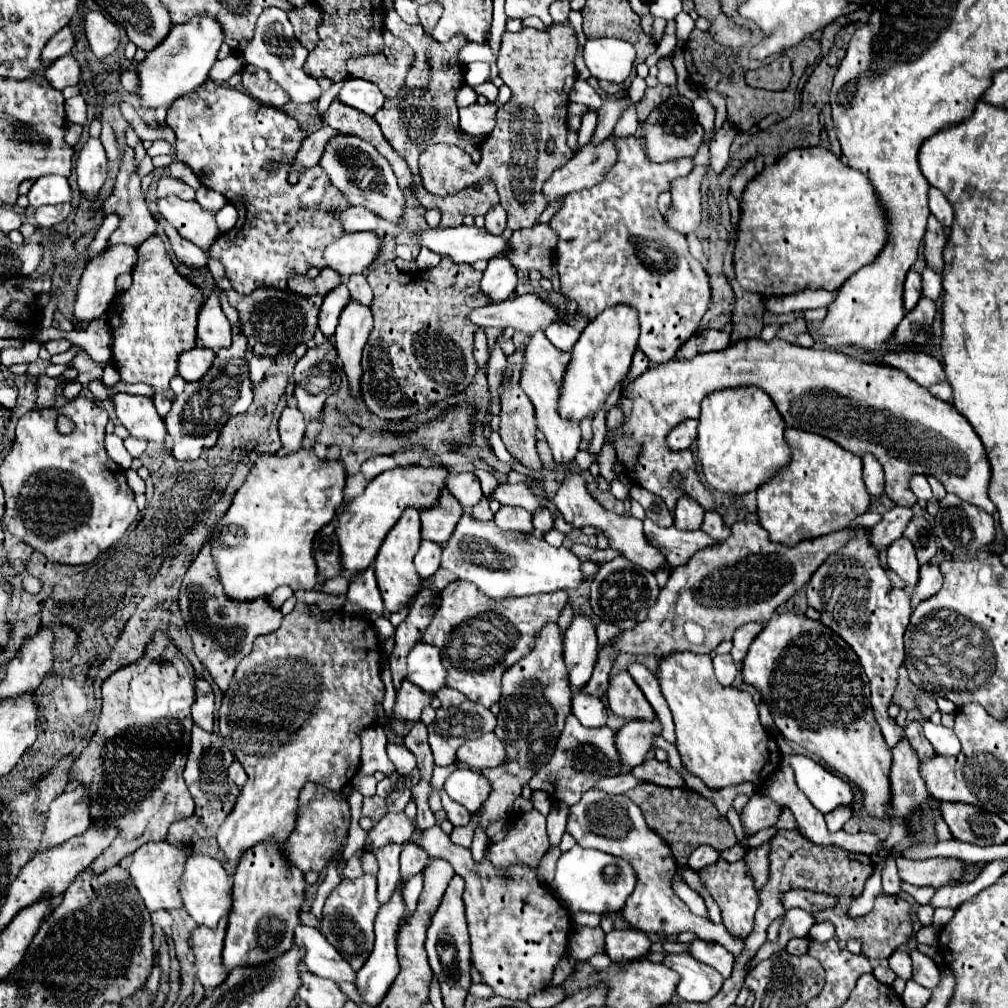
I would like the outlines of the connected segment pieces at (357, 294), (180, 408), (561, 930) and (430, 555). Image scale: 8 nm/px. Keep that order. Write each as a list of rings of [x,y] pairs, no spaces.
[[[352,275],[346,283],[346,287],[350,289],[350,295],[352,295],[352,301],[356,303],[362,303],[362,305],[370,305],[372,303],[372,289],[366,281],[364,275]]]
[[[220,291],[218,295],[220,295],[220,307],[228,317],[228,321],[232,323],[232,345],[216,353],[212,367],[200,381],[186,383],[186,389],[174,397],[172,409],[164,417],[166,429],[174,439],[172,453],[180,461],[198,459],[202,451],[214,447],[226,421],[234,415],[244,413],[252,403],[252,381],[248,375],[248,349],[246,349],[246,337],[240,329],[238,311],[228,303],[224,291]]]
[[[436,825],[430,831],[414,831],[412,841],[428,851],[432,859],[442,857],[452,863],[454,871],[466,881],[464,891],[464,903],[466,903],[466,915],[468,915],[468,927],[470,927],[470,939],[472,939],[472,965],[482,975],[482,983],[492,987],[494,995],[512,999],[512,1001],[526,1001],[532,993],[542,991],[550,985],[554,969],[558,967],[560,959],[568,951],[568,935],[570,935],[570,913],[562,907],[562,903],[556,899],[556,895],[550,891],[548,885],[544,885],[538,879],[536,869],[528,865],[510,865],[506,873],[498,873],[498,869],[490,863],[490,859],[484,853],[484,859],[476,863],[472,859],[470,849],[452,845],[448,841],[448,835]]]
[[[424,539],[422,545],[420,545],[420,551],[414,559],[414,565],[416,565],[416,571],[420,573],[422,579],[428,579],[432,577],[438,567],[440,567],[440,555],[442,555],[442,547],[434,541],[428,541]]]

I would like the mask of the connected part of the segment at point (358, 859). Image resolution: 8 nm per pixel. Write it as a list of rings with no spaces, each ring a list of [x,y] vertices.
[[[356,851],[356,853],[348,859],[348,863],[346,863],[346,867],[344,867],[344,877],[346,877],[346,879],[358,879],[358,877],[364,875],[364,871],[362,871],[362,855],[364,855],[364,851]]]

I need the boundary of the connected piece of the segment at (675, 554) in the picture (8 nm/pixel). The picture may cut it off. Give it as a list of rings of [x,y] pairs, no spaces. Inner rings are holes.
[[[650,519],[644,521],[644,533],[646,533],[648,541],[666,555],[666,559],[672,567],[686,565],[688,559],[696,551],[722,543],[722,541],[712,539],[704,531],[678,531],[676,527],[664,529],[664,527],[658,527],[656,523],[652,523]]]

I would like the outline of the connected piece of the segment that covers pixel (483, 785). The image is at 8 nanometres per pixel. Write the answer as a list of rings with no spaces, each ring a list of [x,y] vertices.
[[[458,769],[448,777],[444,789],[456,803],[464,805],[470,813],[474,813],[486,801],[490,791],[490,781],[478,771]]]

